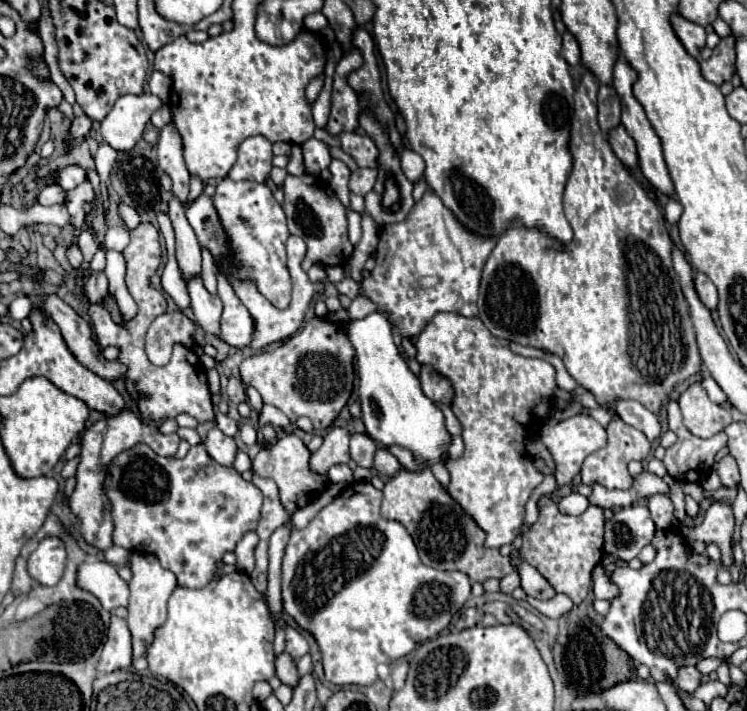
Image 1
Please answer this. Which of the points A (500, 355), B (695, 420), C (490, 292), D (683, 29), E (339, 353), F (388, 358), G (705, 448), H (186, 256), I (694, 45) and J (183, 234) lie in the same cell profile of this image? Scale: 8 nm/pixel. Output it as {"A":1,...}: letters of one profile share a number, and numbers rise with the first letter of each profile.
{"A":1,"B":2,"C":3,"D":4,"E":5,"F":6,"G":7,"H":8,"I":4,"J":8}

